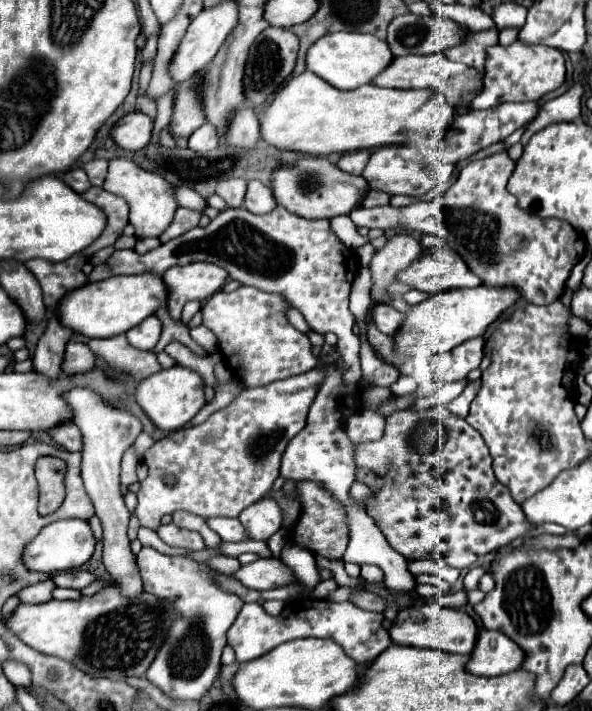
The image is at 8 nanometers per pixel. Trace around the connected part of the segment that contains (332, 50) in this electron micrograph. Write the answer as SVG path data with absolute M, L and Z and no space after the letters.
M335 32L319 38L307 52L307 70L329 82L339 90L353 90L363 84L373 82L377 74L381 74L393 54L385 40L379 40L373 34L355 34L355 32Z

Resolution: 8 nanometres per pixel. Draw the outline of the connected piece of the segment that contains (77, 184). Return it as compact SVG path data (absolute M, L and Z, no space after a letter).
M73 168L73 170L65 172L63 174L63 182L69 184L79 194L83 194L85 190L89 190L89 186L91 186L91 182L89 182L89 178L87 178L87 174L85 174L83 168Z

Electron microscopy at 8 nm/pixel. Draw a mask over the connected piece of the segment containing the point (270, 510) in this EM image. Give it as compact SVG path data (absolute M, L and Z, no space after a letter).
M259 500L253 506L245 508L239 514L241 524L245 526L245 532L251 540L263 540L267 542L283 524L281 508L275 500Z

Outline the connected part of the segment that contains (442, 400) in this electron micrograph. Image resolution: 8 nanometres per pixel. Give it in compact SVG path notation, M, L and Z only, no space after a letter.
M467 378L443 384L435 394L431 394L427 398L417 398L413 408L415 410L425 410L425 408L433 408L433 406L439 406L439 404L449 404L451 400L455 400L463 392L465 386L467 386Z

